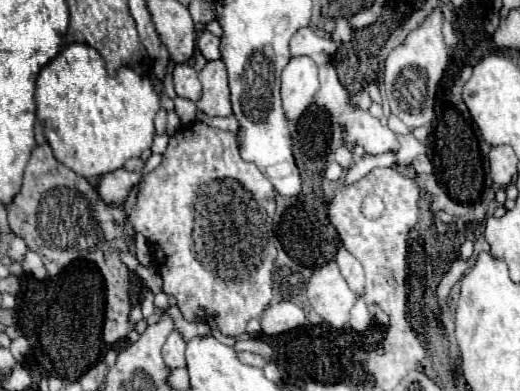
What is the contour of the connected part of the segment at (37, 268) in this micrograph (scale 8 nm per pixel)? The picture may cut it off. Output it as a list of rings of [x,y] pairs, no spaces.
[[[32,250],[26,252],[26,256],[24,256],[24,260],[22,260],[22,268],[24,268],[26,272],[34,274],[38,280],[44,280],[44,278],[46,278],[44,262],[42,262],[42,258],[40,258],[36,252],[32,252]]]

